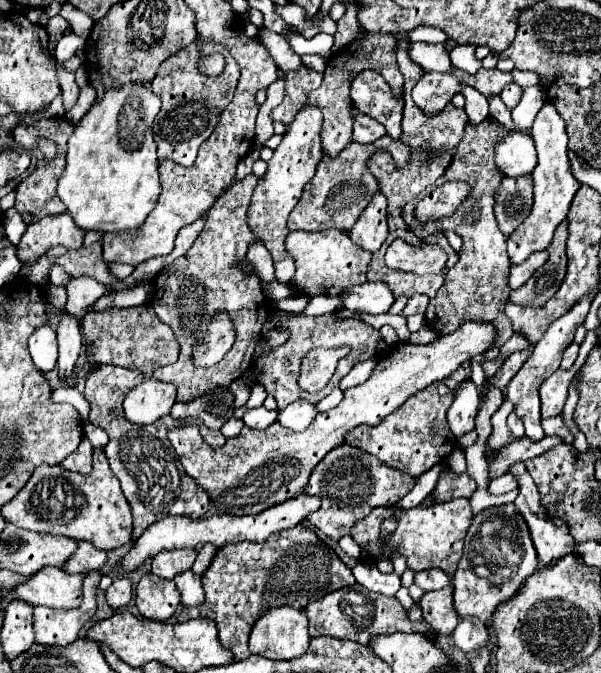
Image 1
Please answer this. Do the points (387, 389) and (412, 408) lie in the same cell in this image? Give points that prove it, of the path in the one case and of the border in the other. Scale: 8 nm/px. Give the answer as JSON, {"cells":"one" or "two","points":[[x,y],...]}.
{"cells":"two","points":[[383,421],[391,413],[398,411],[399,407],[402,407],[403,403],[411,395],[419,393],[419,391],[423,391],[423,389],[429,386]]}

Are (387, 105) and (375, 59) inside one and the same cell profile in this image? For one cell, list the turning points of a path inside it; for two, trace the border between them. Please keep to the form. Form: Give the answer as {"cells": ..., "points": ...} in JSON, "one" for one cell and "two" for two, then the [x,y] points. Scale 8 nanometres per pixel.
{"cells":"two","points":[[355,111],[354,103],[350,96],[351,82],[361,71],[367,69],[380,73],[389,84],[394,96],[402,98]]}

